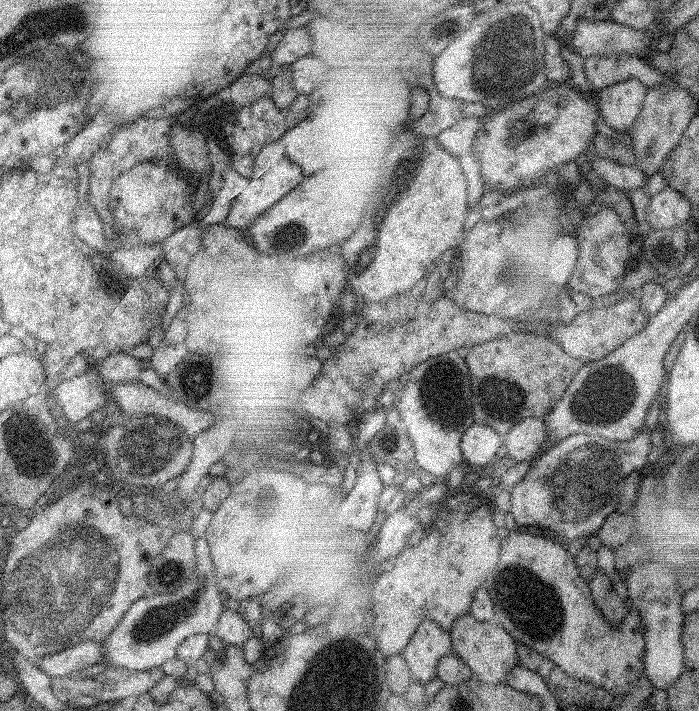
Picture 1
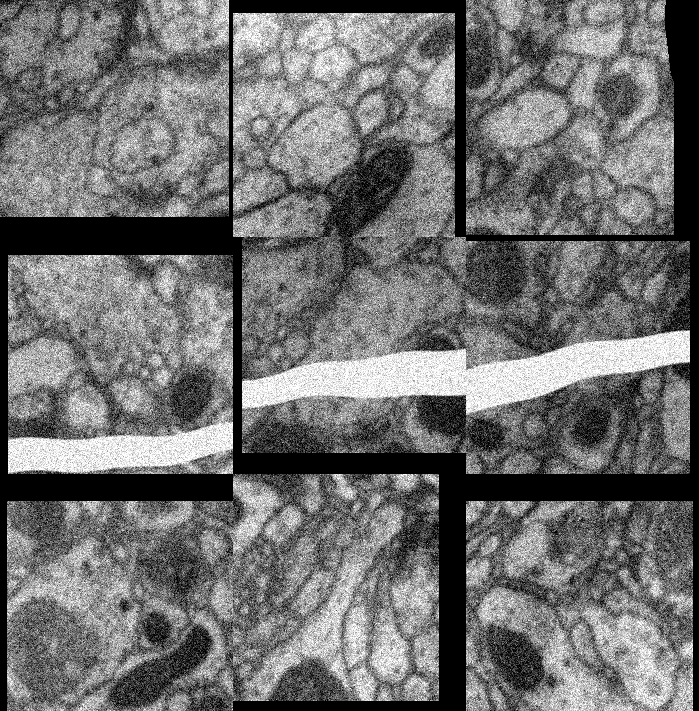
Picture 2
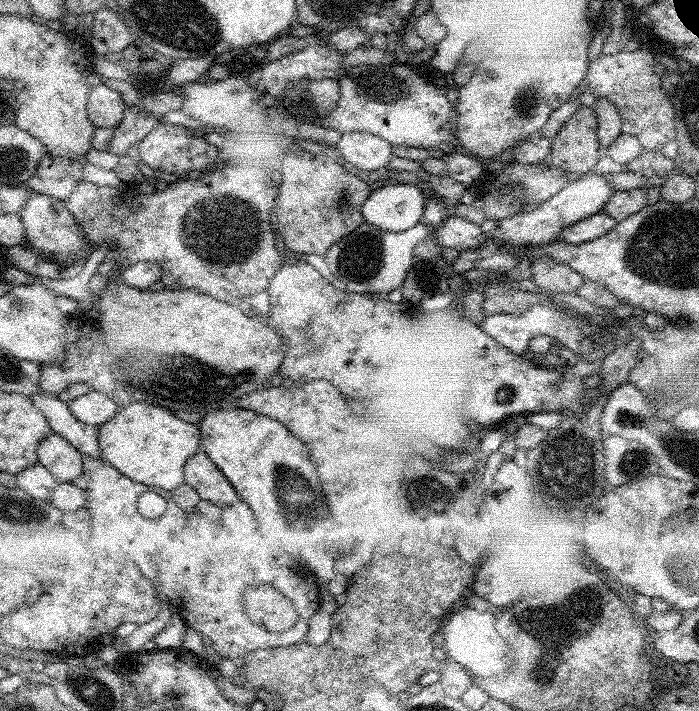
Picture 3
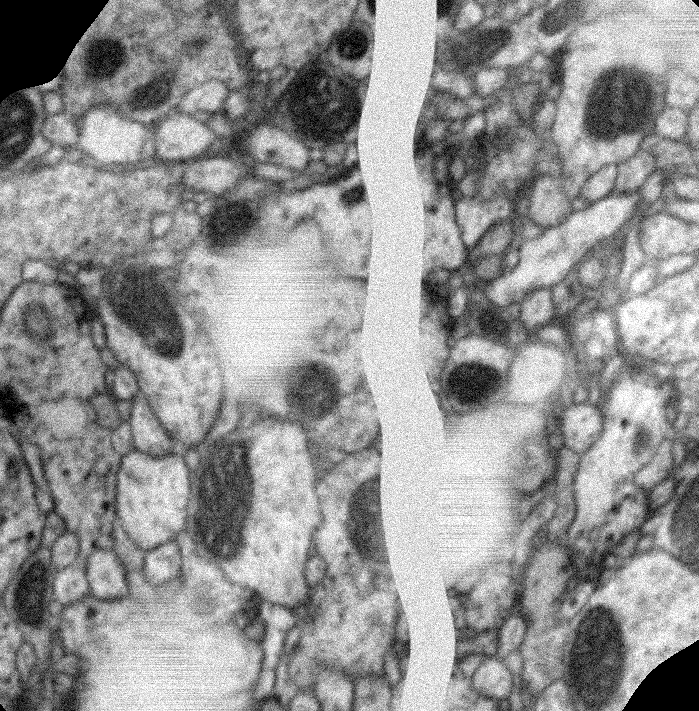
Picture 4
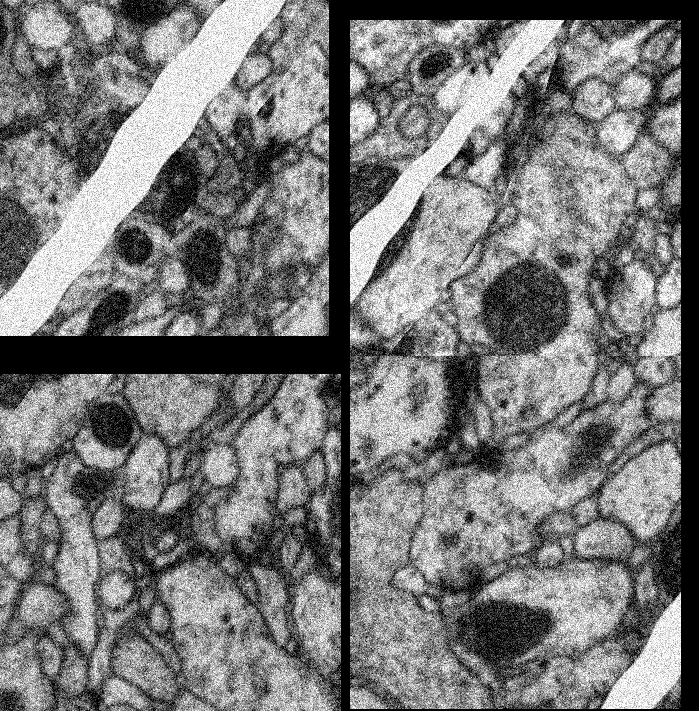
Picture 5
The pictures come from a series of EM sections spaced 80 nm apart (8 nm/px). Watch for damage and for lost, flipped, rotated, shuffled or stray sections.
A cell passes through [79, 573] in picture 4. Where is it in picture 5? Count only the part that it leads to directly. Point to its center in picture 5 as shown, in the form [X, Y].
[657, 369]

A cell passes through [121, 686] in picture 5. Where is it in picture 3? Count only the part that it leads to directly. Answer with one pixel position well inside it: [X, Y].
[610, 126]

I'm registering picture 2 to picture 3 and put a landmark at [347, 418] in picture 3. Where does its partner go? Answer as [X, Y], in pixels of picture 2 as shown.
[295, 300]

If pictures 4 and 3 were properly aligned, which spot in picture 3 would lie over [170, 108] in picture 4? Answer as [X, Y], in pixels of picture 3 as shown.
[517, 598]

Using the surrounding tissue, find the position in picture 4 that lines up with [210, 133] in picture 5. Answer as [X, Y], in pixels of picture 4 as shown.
[324, 178]

